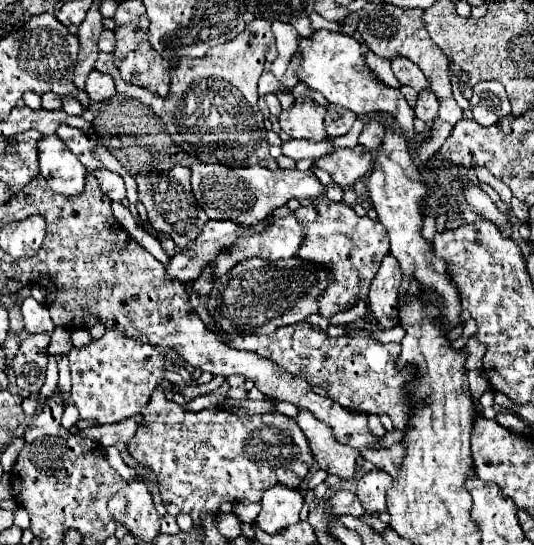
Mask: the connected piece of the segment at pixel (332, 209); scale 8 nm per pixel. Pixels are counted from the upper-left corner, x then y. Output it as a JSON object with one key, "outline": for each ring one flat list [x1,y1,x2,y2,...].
{"outline":[[312,203,310,207,300,207,296,217,304,225,304,245,296,253,304,261,314,261,330,267,332,281,320,297,320,315,332,317,334,313,346,311,356,305,358,299,368,297,368,287,376,275,380,261,388,253,388,235,380,221,370,217,358,217,352,207,344,203]]}

